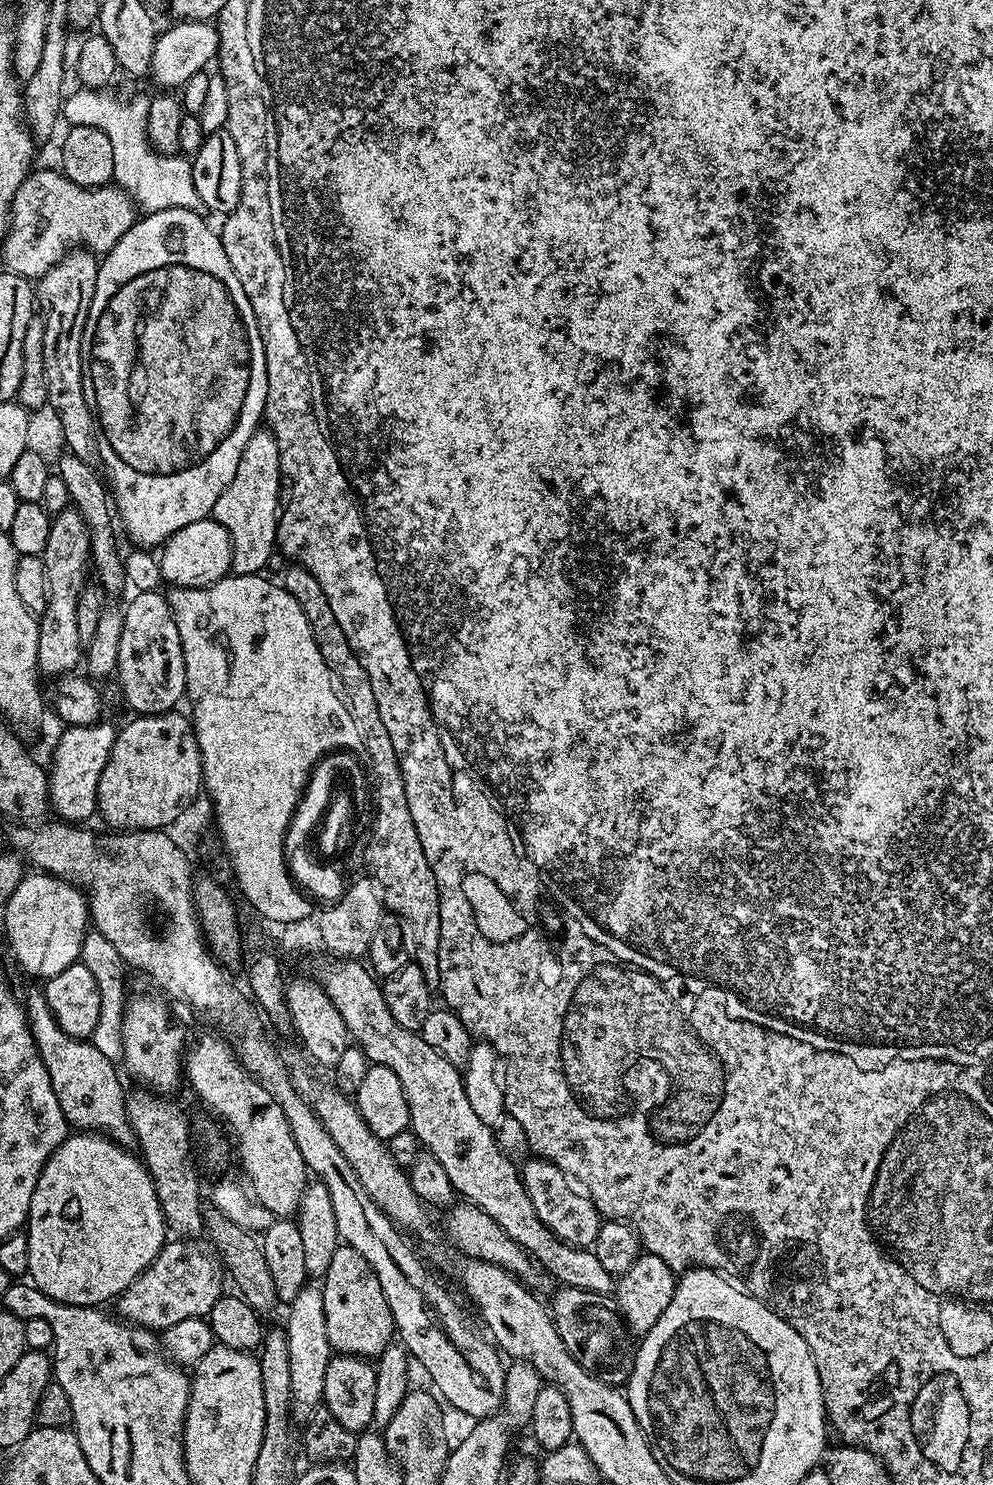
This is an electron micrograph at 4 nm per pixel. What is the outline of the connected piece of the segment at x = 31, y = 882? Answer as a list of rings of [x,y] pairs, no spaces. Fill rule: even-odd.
[[[25,875],[9,900],[3,904],[4,932],[8,935],[12,956],[20,963],[21,970],[29,972],[32,976],[47,978],[54,974],[62,974],[66,966],[79,961],[84,936],[90,931],[90,913],[85,893],[77,885],[58,876],[36,875],[40,876]]]

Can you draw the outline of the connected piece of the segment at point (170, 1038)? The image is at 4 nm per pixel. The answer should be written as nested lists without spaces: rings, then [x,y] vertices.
[[[140,996],[127,1001],[122,1022],[122,1068],[129,1072],[137,1085],[155,1090],[160,1094],[172,1094],[182,1084],[182,1069],[186,1064],[186,1040],[184,1028],[172,1017],[169,1005],[163,999],[155,1000],[152,996]]]

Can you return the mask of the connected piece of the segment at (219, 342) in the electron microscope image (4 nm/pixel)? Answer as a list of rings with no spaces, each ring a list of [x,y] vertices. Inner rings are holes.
[[[171,208],[171,209],[170,209],[170,210],[162,210],[162,211],[161,211],[161,212],[154,212],[154,213],[151,213],[151,214],[144,214],[144,215],[141,215],[141,216],[140,216],[140,217],[139,217],[139,219],[137,219],[137,221],[136,221],[136,223],[134,223],[134,224],[132,224],[132,225],[131,225],[131,226],[130,226],[130,230],[126,230],[126,234],[122,234],[122,238],[118,238],[118,242],[117,242],[117,243],[116,243],[116,245],[115,245],[115,246],[113,246],[113,248],[111,248],[111,249],[110,249],[110,250],[109,250],[109,252],[105,252],[105,253],[103,253],[103,256],[102,256],[102,259],[101,259],[101,260],[100,260],[100,261],[99,261],[99,264],[98,264],[98,278],[97,278],[97,279],[96,279],[96,285],[95,285],[95,286],[94,286],[94,298],[93,298],[93,299],[92,299],[92,301],[91,301],[91,302],[90,302],[90,310],[89,310],[89,311],[88,311],[88,317],[87,317],[87,318],[86,318],[86,326],[85,326],[85,327],[84,327],[84,333],[83,333],[83,334],[82,334],[82,378],[83,378],[83,379],[84,379],[84,382],[85,382],[85,385],[86,385],[86,388],[87,388],[87,391],[88,391],[88,392],[89,392],[89,393],[90,393],[90,403],[91,403],[91,405],[92,405],[92,410],[93,410],[93,413],[95,413],[95,415],[96,415],[96,427],[97,427],[97,429],[98,429],[98,460],[99,460],[99,463],[100,463],[100,464],[101,464],[101,465],[102,465],[102,464],[103,464],[103,463],[104,463],[104,468],[105,468],[105,469],[104,469],[104,468],[103,468],[103,471],[104,471],[104,472],[105,472],[105,473],[106,473],[106,476],[107,476],[107,472],[106,472],[106,471],[108,471],[108,476],[109,476],[109,477],[108,477],[108,476],[107,476],[107,479],[108,479],[108,480],[109,480],[109,481],[110,481],[110,492],[111,492],[111,495],[112,495],[112,496],[113,496],[113,497],[114,497],[114,508],[115,508],[115,511],[116,511],[116,512],[117,512],[117,513],[118,513],[118,520],[119,520],[119,523],[120,523],[120,520],[121,520],[121,522],[122,522],[122,523],[124,523],[124,528],[125,528],[125,530],[126,530],[126,531],[128,531],[128,536],[129,536],[129,538],[130,538],[130,539],[132,539],[132,540],[133,540],[133,542],[134,542],[134,543],[136,543],[136,544],[156,544],[156,545],[155,545],[155,546],[160,546],[160,545],[163,545],[163,543],[164,543],[164,541],[166,541],[166,540],[169,540],[169,539],[170,539],[170,537],[172,537],[172,536],[173,536],[173,535],[174,535],[174,534],[175,534],[175,532],[177,532],[177,531],[178,531],[178,530],[182,530],[182,526],[190,526],[190,522],[198,522],[198,521],[199,521],[199,520],[207,520],[207,519],[209,519],[209,517],[211,517],[211,515],[212,515],[212,507],[213,507],[213,506],[214,506],[214,502],[218,502],[218,494],[219,494],[219,493],[220,493],[220,491],[222,491],[222,489],[224,489],[224,488],[225,488],[225,487],[226,487],[226,486],[230,486],[230,478],[234,478],[234,474],[235,474],[235,473],[236,473],[236,471],[237,471],[237,470],[238,470],[238,458],[242,458],[242,447],[240,447],[240,446],[233,446],[233,448],[232,448],[232,449],[231,449],[231,450],[230,450],[230,451],[229,451],[229,452],[227,452],[227,453],[226,453],[226,454],[225,454],[225,455],[224,455],[224,457],[222,457],[222,465],[223,465],[223,464],[224,464],[224,472],[216,472],[216,471],[212,471],[212,470],[209,470],[209,471],[206,471],[206,472],[199,472],[199,473],[198,473],[198,474],[186,474],[186,475],[185,475],[185,476],[172,476],[172,477],[171,477],[171,478],[165,478],[165,480],[159,480],[159,479],[158,479],[158,478],[157,478],[157,476],[140,476],[140,471],[139,471],[139,470],[138,470],[138,469],[137,469],[137,466],[139,466],[139,464],[140,464],[140,459],[139,459],[139,458],[137,458],[137,456],[135,456],[135,455],[133,455],[133,457],[132,457],[132,464],[124,464],[124,460],[120,460],[120,456],[116,456],[116,432],[128,432],[128,431],[127,431],[127,430],[125,430],[125,429],[124,429],[124,424],[125,424],[125,423],[126,423],[126,422],[127,422],[127,421],[128,421],[128,419],[126,419],[126,418],[125,418],[125,417],[124,417],[124,412],[134,412],[134,402],[132,402],[132,398],[134,398],[134,396],[133,396],[133,393],[132,393],[132,392],[128,392],[128,391],[126,391],[126,389],[125,389],[125,388],[124,388],[124,384],[100,384],[100,356],[104,356],[104,352],[109,352],[109,350],[110,350],[110,349],[111,349],[111,348],[115,348],[115,347],[117,347],[117,345],[116,345],[116,343],[114,343],[114,341],[112,341],[112,340],[108,340],[108,331],[109,331],[109,328],[100,328],[100,312],[104,312],[104,304],[108,304],[108,296],[112,296],[112,292],[116,292],[116,288],[120,288],[120,284],[124,284],[124,280],[128,280],[128,276],[136,276],[136,272],[140,272],[140,268],[144,268],[144,269],[145,269],[145,270],[146,270],[146,269],[147,269],[147,268],[154,268],[154,267],[157,267],[157,266],[162,266],[162,272],[160,272],[160,274],[164,274],[164,277],[163,277],[163,278],[158,278],[158,279],[157,279],[157,280],[155,280],[155,281],[154,281],[154,284],[155,284],[155,287],[156,287],[156,288],[160,288],[160,293],[158,293],[158,294],[157,294],[157,296],[155,296],[155,295],[153,295],[153,296],[152,296],[152,297],[151,297],[151,300],[150,300],[150,311],[149,311],[149,312],[148,312],[148,313],[147,313],[147,315],[145,315],[145,316],[144,316],[144,317],[143,317],[143,320],[142,320],[142,323],[141,323],[141,325],[140,325],[140,330],[139,330],[139,333],[138,333],[138,364],[139,364],[139,367],[140,367],[140,368],[141,368],[141,369],[142,369],[142,368],[143,368],[143,367],[144,367],[144,376],[145,376],[145,380],[144,380],[144,393],[142,393],[142,394],[141,394],[141,396],[140,396],[140,402],[139,402],[139,404],[138,404],[138,406],[137,406],[137,405],[136,405],[136,409],[135,409],[135,412],[134,412],[134,427],[133,427],[133,429],[132,429],[132,431],[131,431],[131,434],[132,434],[132,451],[133,451],[133,453],[135,453],[135,452],[136,452],[136,451],[137,451],[137,450],[139,450],[139,449],[140,449],[140,444],[142,444],[142,446],[144,446],[144,448],[146,448],[146,452],[144,452],[144,454],[152,454],[152,456],[154,456],[154,454],[156,454],[156,456],[162,456],[162,454],[168,454],[168,456],[172,456],[172,460],[164,460],[164,464],[172,464],[172,468],[188,468],[188,466],[182,466],[182,464],[184,464],[184,462],[186,462],[186,454],[184,454],[184,446],[182,446],[182,440],[180,440],[180,438],[182,438],[182,426],[170,426],[170,410],[168,410],[168,408],[174,408],[174,410],[172,410],[172,412],[180,412],[180,410],[176,410],[176,408],[240,408],[240,400],[242,400],[242,390],[244,390],[244,384],[248,384],[248,386],[258,386],[258,378],[259,378],[259,377],[258,377],[258,376],[260,376],[260,378],[264,378],[264,377],[267,377],[267,374],[268,374],[268,371],[267,371],[267,370],[266,370],[266,354],[265,354],[265,353],[264,353],[264,339],[263,339],[263,338],[261,338],[261,337],[260,337],[260,327],[259,327],[259,325],[256,325],[256,324],[255,324],[255,323],[254,323],[254,322],[253,322],[253,319],[252,319],[252,316],[251,316],[251,311],[252,311],[252,307],[251,307],[251,306],[250,306],[250,298],[249,298],[249,297],[248,297],[248,296],[245,296],[245,295],[244,295],[244,291],[243,291],[243,290],[242,290],[242,282],[238,282],[238,274],[234,274],[234,270],[233,270],[233,269],[232,269],[232,267],[231,267],[231,266],[230,266],[230,262],[229,262],[229,261],[228,261],[228,259],[227,259],[227,258],[226,258],[226,250],[225,250],[225,249],[224,249],[224,247],[223,247],[223,246],[222,246],[222,242],[221,242],[221,241],[220,241],[220,237],[219,237],[219,235],[218,235],[218,232],[217,232],[217,229],[216,229],[216,228],[215,228],[215,227],[214,227],[214,228],[213,228],[213,229],[212,229],[212,228],[211,228],[211,226],[210,226],[210,225],[208,225],[208,224],[207,224],[207,222],[206,222],[206,221],[204,221],[204,220],[203,220],[203,219],[204,219],[204,218],[205,218],[205,217],[204,217],[204,216],[203,216],[203,215],[201,215],[201,213],[199,213],[199,212],[191,212],[191,211],[190,211],[190,210],[182,210],[182,209],[181,209],[181,208]],[[170,262],[194,262],[194,263],[198,263],[198,264],[199,264],[199,265],[198,265],[198,267],[196,267],[196,268],[194,268],[194,265],[192,265],[192,268],[190,268],[190,266],[188,266],[188,268],[186,268],[186,270],[180,270],[180,268],[178,268],[178,266],[176,266],[176,270],[172,270],[172,268],[171,268],[171,267],[170,267],[170,264],[169,264],[169,263],[170,263]],[[207,264],[220,264],[220,272],[218,272],[218,271],[216,271],[216,270],[214,270],[214,269],[212,269],[212,268],[210,268],[210,267],[208,267],[208,266],[207,266]]]

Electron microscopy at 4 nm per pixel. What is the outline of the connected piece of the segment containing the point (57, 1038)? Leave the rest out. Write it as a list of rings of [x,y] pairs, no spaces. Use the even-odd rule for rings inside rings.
[[[43,991],[30,993],[23,997],[22,1003],[28,1015],[30,1034],[34,1034],[38,1054],[42,1054],[42,1063],[50,1074],[50,1086],[54,1086],[58,1106],[62,1106],[69,1129],[107,1136],[116,1144],[131,1149],[137,1141],[126,1114],[126,1087],[120,1081],[117,1065],[96,1049],[91,1039],[78,1040],[66,1034],[62,1026],[58,1026]]]

